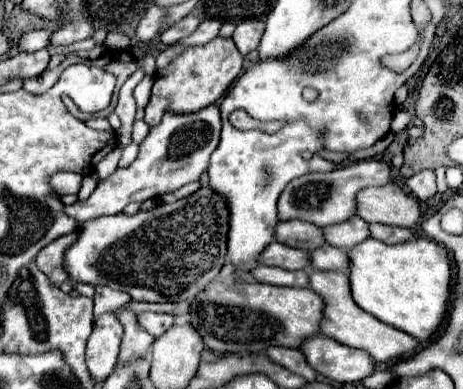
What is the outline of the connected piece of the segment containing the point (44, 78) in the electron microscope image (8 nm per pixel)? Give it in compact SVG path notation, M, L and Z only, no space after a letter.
M69 55L69 57L65 57L65 59L61 61L61 65L57 65L55 69L45 71L45 73L43 73L43 75L39 75L39 77L27 79L27 81L25 81L25 85L23 85L23 89L25 89L25 91L29 91L29 93L33 93L33 95L41 95L41 93L49 91L49 89L57 83L59 75L61 75L69 65L73 65L73 63L81 63L81 61L85 61L85 59L81 59L81 57L77 59L77 55Z

